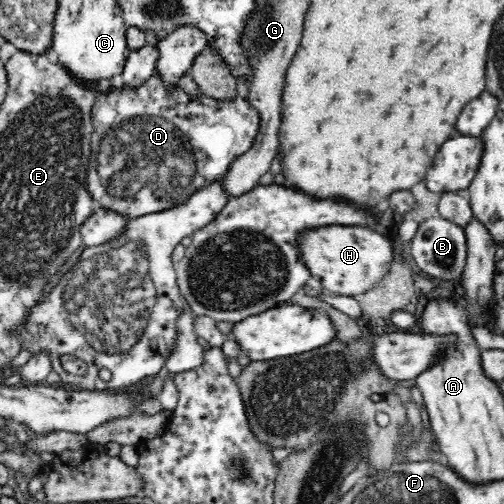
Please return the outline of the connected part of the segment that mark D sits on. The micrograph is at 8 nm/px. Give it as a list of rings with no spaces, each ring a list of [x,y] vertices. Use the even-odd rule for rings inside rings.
[[[152,75],[142,86],[138,88],[121,89],[110,91],[107,95],[100,95],[91,110],[92,122],[95,126],[91,136],[91,158],[87,172],[87,189],[92,195],[96,206],[112,209],[120,215],[128,217],[128,219],[136,219],[146,214],[153,214],[161,211],[168,211],[174,206],[188,201],[190,194],[198,188],[202,188],[214,180],[222,180],[226,176],[232,162],[241,154],[244,154],[249,148],[252,148],[256,135],[260,130],[260,113],[249,103],[242,99],[239,95],[234,100],[224,103],[216,99],[208,98],[202,94],[199,100],[190,99],[190,96],[184,92],[181,87],[172,89],[169,93],[164,89],[162,81],[158,75]]]

